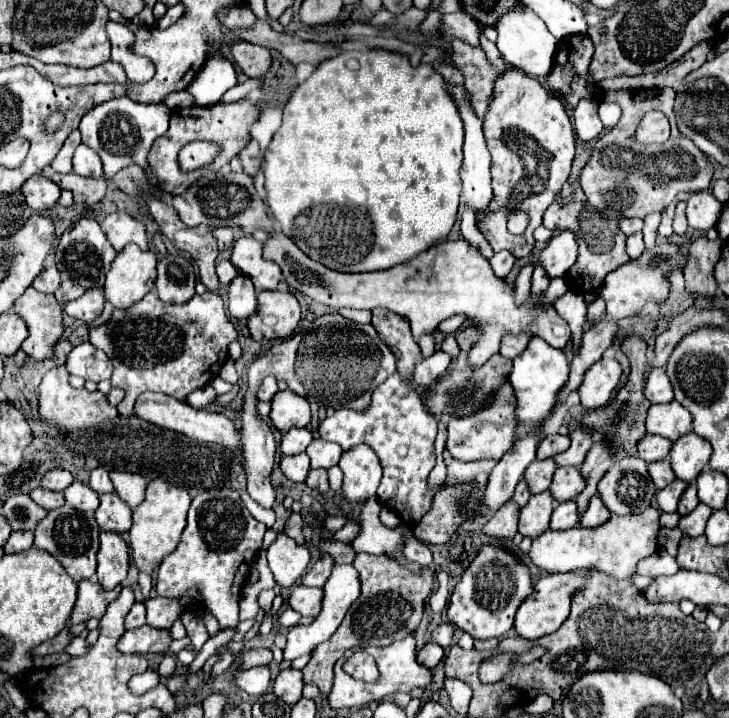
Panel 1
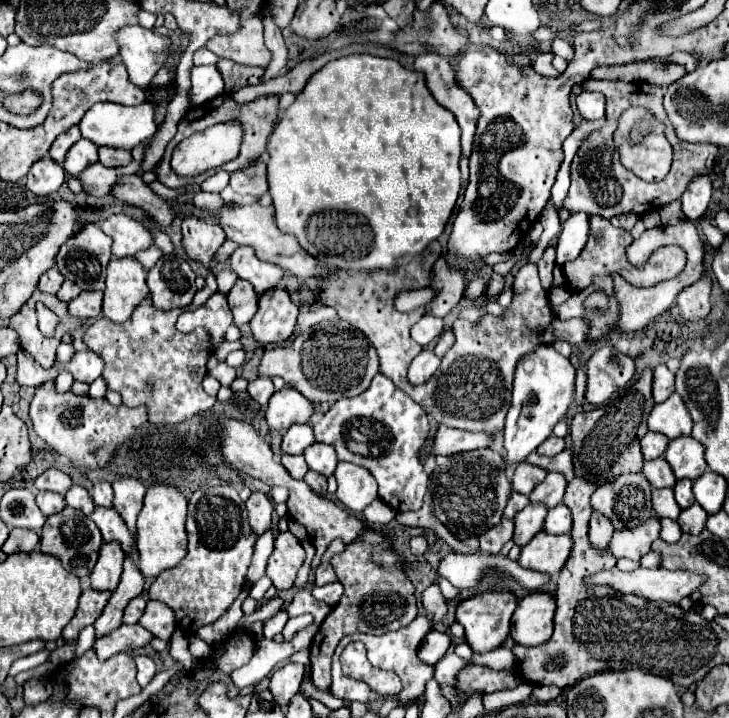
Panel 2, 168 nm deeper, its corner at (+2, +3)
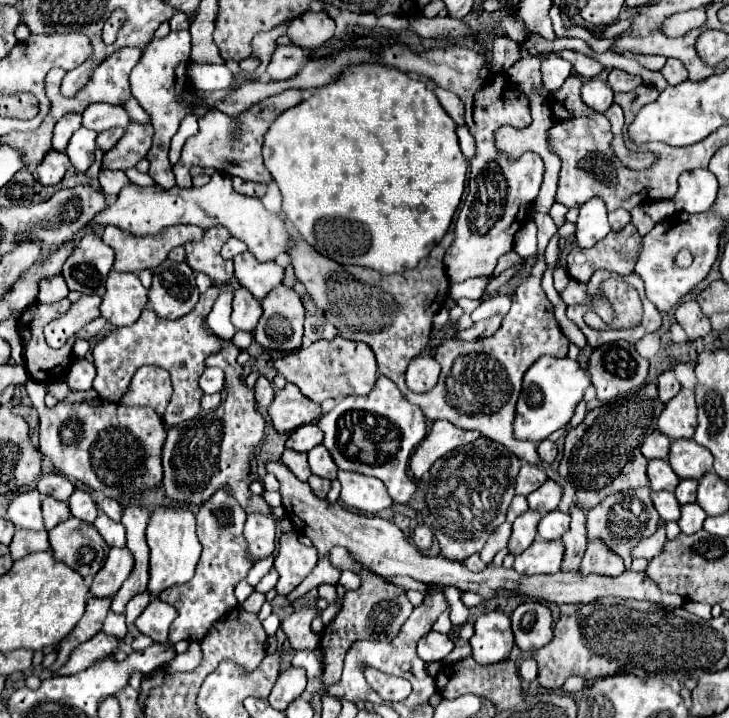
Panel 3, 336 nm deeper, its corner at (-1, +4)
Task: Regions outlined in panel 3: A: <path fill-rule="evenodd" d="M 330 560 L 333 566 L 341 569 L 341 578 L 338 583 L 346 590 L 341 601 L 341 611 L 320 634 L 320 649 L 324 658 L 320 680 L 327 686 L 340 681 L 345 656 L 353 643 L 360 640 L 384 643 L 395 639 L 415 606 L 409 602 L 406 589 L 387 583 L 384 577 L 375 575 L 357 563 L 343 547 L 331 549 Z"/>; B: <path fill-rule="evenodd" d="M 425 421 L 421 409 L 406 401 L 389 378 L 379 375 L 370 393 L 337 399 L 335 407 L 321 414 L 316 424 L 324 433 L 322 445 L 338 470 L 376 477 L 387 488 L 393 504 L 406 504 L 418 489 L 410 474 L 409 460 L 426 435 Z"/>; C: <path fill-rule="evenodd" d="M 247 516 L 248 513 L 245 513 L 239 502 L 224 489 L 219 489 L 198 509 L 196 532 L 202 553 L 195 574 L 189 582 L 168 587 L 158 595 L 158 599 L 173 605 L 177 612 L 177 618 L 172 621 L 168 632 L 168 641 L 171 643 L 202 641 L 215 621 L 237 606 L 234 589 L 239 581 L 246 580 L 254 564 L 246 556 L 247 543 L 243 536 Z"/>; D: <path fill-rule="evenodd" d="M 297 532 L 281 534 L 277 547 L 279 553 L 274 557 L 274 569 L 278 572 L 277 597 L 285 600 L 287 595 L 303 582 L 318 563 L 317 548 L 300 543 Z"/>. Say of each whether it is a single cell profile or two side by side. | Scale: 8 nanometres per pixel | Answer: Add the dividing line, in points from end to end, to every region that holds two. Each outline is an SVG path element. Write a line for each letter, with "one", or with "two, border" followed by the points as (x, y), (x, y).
A: two, border (342, 572), (345, 569), (354, 572), (359, 582), (355, 589), (346, 590)
B: one
C: one
D: one

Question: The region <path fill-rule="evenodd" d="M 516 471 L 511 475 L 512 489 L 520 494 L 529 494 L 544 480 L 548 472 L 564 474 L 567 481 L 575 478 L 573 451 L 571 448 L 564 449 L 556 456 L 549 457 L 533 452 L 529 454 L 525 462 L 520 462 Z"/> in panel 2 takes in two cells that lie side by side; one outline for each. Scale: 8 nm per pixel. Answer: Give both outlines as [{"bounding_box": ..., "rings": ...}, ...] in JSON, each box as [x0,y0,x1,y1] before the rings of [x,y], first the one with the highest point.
[{"bounding_box":[525,448,575,481],"rings":[[[571,448],[564,449],[553,457],[543,456],[534,451],[532,454],[529,454],[525,462],[540,466],[540,468],[548,472],[564,474],[567,481],[572,481],[575,478],[573,451]]]},{"bounding_box":[510,462,548,496],"rings":[[[520,462],[516,471],[511,475],[510,481],[512,489],[520,494],[529,496],[529,494],[538,486],[540,481],[544,480],[548,471],[540,466],[535,466],[529,462]]]}]

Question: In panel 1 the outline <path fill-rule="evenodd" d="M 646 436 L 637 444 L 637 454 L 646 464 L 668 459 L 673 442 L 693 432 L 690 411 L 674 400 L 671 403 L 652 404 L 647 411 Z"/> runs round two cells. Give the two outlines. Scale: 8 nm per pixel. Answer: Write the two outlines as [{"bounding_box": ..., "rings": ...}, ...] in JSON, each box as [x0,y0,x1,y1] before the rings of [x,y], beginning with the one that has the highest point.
[{"bounding_box":[645,400,693,442],"rings":[[[676,400],[652,404],[647,411],[645,428],[647,433],[675,442],[682,435],[693,432],[693,419],[690,411]]]},{"bounding_box":[636,432,673,464],"rings":[[[646,432],[646,436],[637,444],[636,456],[646,461],[646,464],[668,459],[672,445],[673,441],[667,440],[666,437]]]}]

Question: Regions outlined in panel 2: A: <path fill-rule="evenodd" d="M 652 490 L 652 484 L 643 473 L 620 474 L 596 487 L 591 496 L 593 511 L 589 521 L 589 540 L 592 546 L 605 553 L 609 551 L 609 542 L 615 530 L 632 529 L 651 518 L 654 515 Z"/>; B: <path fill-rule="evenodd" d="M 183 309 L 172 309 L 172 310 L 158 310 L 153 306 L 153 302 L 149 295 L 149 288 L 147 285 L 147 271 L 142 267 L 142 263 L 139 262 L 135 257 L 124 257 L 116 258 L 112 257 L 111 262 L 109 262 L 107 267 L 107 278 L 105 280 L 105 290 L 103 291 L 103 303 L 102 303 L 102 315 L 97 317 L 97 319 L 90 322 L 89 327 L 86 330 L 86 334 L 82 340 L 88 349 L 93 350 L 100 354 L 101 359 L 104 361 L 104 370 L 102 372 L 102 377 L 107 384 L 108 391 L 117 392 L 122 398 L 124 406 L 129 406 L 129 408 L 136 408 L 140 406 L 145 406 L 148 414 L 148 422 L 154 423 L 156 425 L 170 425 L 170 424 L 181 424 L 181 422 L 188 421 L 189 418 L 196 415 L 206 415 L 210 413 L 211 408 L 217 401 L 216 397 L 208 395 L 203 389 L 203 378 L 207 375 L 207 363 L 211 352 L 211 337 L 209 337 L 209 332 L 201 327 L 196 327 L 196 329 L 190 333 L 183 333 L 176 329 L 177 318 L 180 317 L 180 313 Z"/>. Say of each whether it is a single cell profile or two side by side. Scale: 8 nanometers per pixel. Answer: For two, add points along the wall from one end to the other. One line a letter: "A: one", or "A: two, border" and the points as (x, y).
A: two, border (593, 511), (596, 510), (603, 514), (615, 529)
B: two, border (149, 296), (145, 297), (133, 309), (129, 317), (121, 322), (113, 321), (102, 315)

